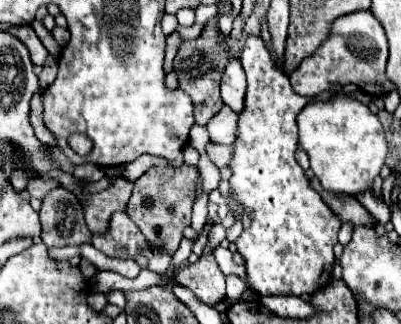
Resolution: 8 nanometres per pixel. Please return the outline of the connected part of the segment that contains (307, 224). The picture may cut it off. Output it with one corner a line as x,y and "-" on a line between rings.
261,37
247,39
245,49
241,53
241,63
247,73
247,93
243,111
239,113
237,121
237,139
233,143
233,155
229,161
231,169
229,183
231,193
243,203
245,211
249,211
251,225
243,229
243,233
235,241
235,247
245,259
249,287
261,297
263,295
301,297
303,293
311,295
323,289
333,279
331,277
335,263
333,245
337,243
337,233
341,227
337,215
333,215
329,207
325,207
319,193
311,189
305,171
295,159
295,151
299,147
299,129
295,119
312,98
301,97
291,89
289,77
273,63
271,53
265,51
265,43
261,41

